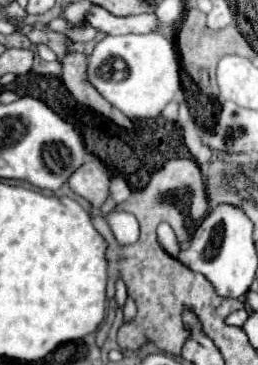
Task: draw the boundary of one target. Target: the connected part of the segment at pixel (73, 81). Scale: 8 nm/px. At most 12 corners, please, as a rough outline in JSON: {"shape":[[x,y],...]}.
{"shape":[[87,56],[61,60],[63,82],[79,104],[117,126],[131,120],[111,106],[87,80]]}

